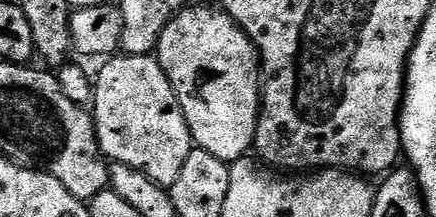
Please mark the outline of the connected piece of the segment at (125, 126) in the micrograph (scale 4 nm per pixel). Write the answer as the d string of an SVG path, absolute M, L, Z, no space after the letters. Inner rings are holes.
M122 53L117 57L107 58L103 63L106 64L103 65L98 79L96 75L92 104L94 128L98 134L98 144L102 146L103 155L114 163L132 165L132 169L143 171L149 179L154 179L163 185L174 183L176 177L180 177L180 169L184 169L184 161L192 150L192 140L186 118L180 109L180 101L168 81L164 69L153 54L128 55Z

